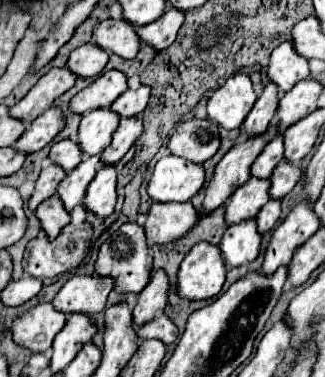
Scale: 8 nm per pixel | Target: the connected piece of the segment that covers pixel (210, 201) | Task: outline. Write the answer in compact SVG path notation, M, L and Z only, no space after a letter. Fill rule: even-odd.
M270 124L266 132L256 134L256 138L250 136L244 142L230 148L230 152L218 162L214 178L204 188L206 196L204 196L202 214L218 208L220 204L224 204L228 200L228 196L250 178L252 162L258 158L258 154L264 150L264 146L276 134L278 134L278 126Z

